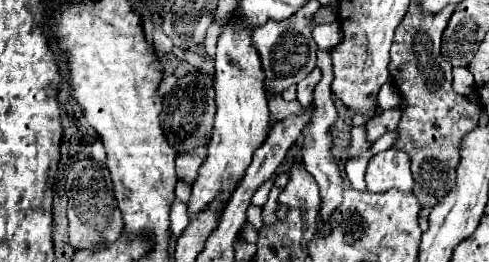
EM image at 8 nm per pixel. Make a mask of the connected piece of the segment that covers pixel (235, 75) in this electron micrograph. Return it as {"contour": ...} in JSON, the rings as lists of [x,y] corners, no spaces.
{"contour":[[[225,27],[215,55],[215,127],[211,141],[207,145],[209,157],[199,169],[199,177],[193,185],[193,195],[189,203],[189,217],[203,211],[217,195],[229,197],[239,185],[245,169],[251,163],[255,149],[267,139],[269,107],[265,99],[265,73],[259,63],[259,53],[251,43],[253,27]]]}

